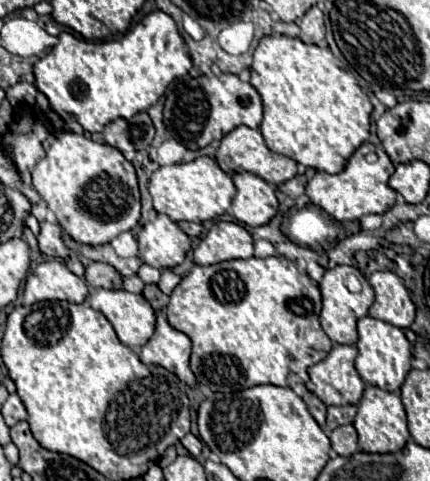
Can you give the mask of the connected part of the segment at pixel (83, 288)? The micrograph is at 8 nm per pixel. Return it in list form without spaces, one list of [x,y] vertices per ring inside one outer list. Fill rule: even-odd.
[[[47,260],[41,262],[25,282],[25,304],[41,300],[67,300],[81,304],[89,296],[85,280],[75,276],[63,262]]]

